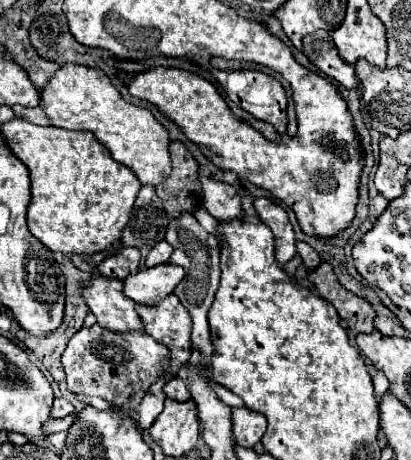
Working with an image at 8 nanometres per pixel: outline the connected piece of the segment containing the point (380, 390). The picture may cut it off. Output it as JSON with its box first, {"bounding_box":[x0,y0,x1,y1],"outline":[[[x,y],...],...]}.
{"bounding_box":[369,365,389,397],"outline":[[[369,365],[369,373],[371,373],[373,385],[375,385],[375,395],[381,397],[381,395],[389,389],[389,381],[387,381],[387,377],[383,375],[383,371],[379,371],[379,369],[373,367],[373,365]]]}

